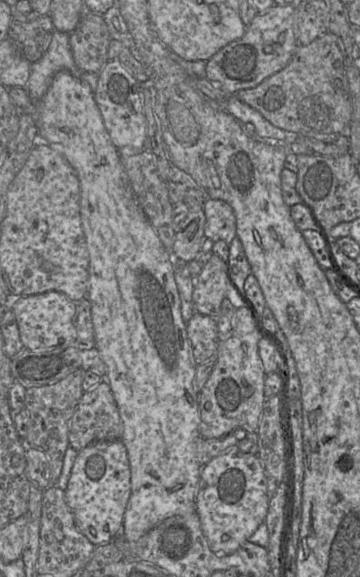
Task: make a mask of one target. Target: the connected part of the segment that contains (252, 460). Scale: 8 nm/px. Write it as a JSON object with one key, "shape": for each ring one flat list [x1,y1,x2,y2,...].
{"shape":[[237,446,214,457,201,468,200,480,195,496,195,511,200,519,201,529,209,547,217,556,235,552,264,523,269,498,264,467,257,455,243,453]]}

